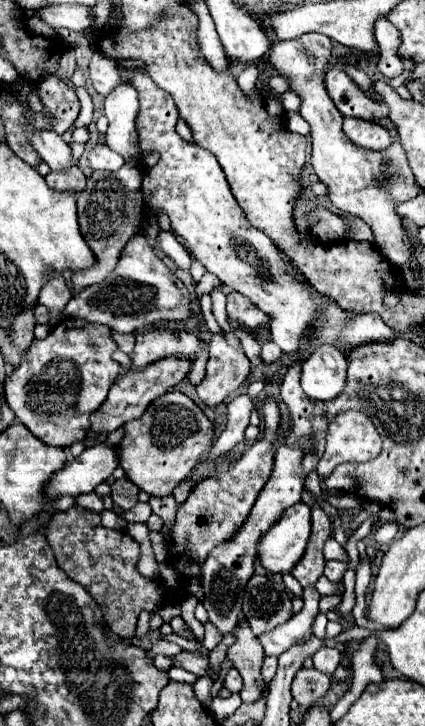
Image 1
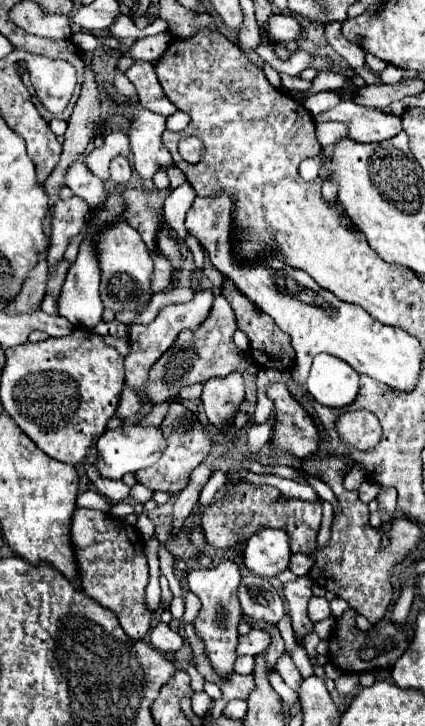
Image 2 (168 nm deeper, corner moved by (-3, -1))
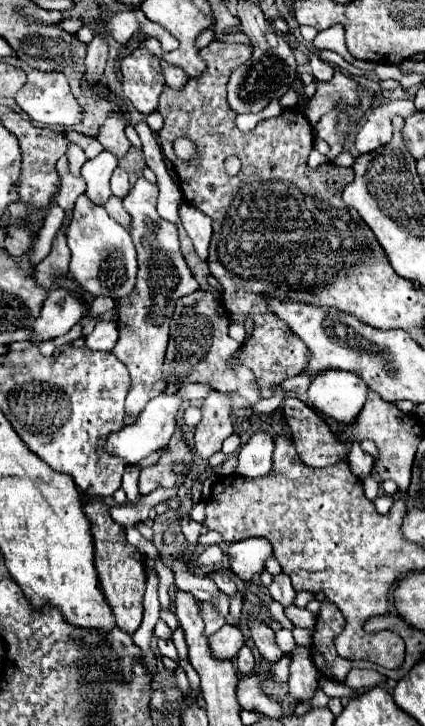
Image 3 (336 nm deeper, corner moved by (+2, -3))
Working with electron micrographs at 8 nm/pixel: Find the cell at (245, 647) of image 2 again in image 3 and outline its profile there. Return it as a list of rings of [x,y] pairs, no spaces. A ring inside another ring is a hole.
[[[224,625],[210,637],[210,649],[218,659],[234,659],[236,653],[246,645],[244,635],[238,627]]]

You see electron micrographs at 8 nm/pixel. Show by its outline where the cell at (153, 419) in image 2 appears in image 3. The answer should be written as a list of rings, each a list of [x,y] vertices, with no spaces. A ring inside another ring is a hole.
[[[191,383],[180,385],[180,389],[176,391],[176,395],[178,395],[182,401],[196,401],[196,399],[206,398],[212,389],[209,385]]]

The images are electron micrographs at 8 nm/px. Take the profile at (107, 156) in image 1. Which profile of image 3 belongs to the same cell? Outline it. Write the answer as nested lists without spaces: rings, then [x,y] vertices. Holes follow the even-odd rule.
[[[116,167],[116,169],[114,169],[114,173],[112,173],[112,193],[114,193],[116,197],[126,197],[126,195],[128,195],[128,191],[130,191],[128,173],[126,173],[124,169]]]

